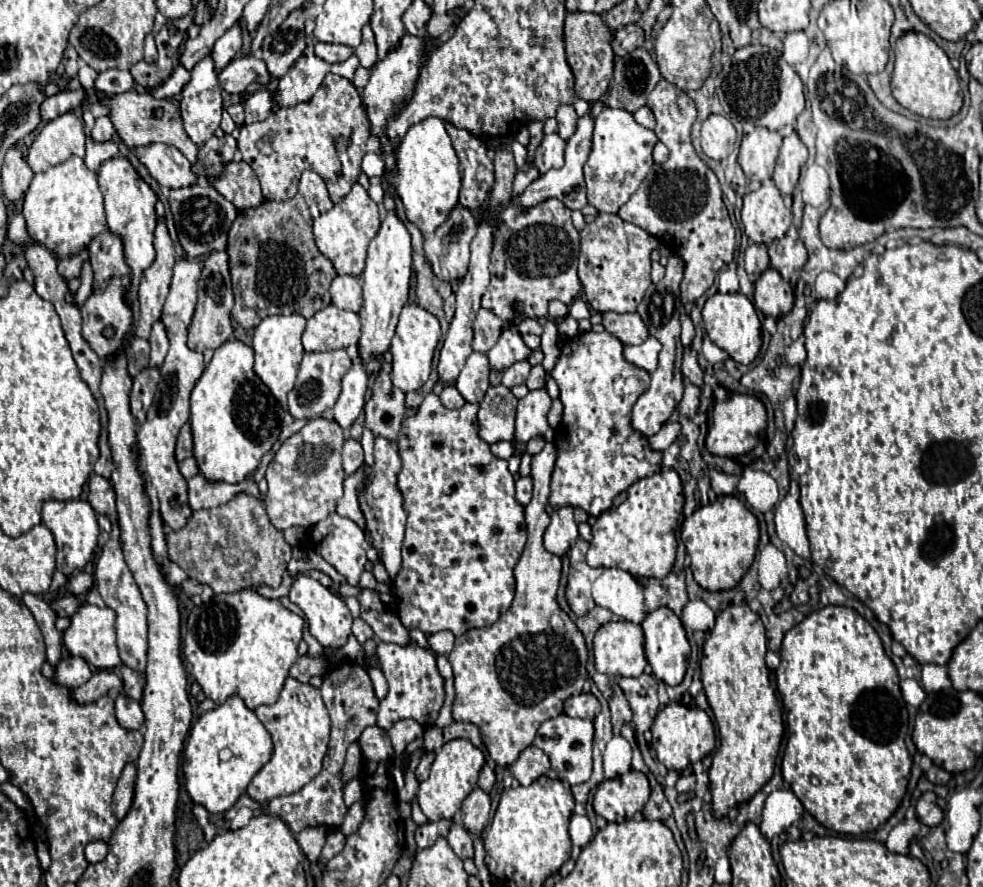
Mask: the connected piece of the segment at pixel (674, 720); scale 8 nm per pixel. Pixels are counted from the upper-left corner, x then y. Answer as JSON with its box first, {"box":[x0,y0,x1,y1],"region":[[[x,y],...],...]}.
{"box":[651,703,715,771],"region":[[[669,703],[665,705],[653,723],[651,729],[651,749],[655,751],[655,757],[659,763],[667,767],[667,771],[687,771],[691,765],[701,761],[705,755],[709,755],[715,749],[715,729],[711,719],[705,711],[701,711],[695,705],[681,705],[681,703]]]}

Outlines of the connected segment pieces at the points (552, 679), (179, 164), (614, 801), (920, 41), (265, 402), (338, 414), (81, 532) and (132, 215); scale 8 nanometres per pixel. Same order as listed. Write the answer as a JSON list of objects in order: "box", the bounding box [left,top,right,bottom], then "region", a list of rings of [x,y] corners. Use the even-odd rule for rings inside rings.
[{"box":[449,443,587,767],"region":[[[547,443],[541,453],[533,455],[531,463],[531,477],[533,477],[533,499],[525,507],[525,521],[527,521],[527,545],[525,551],[515,567],[515,579],[517,579],[517,589],[515,589],[515,599],[491,627],[485,629],[471,629],[469,633],[461,635],[455,639],[455,647],[449,653],[449,661],[453,667],[453,677],[455,677],[455,701],[453,701],[453,719],[455,721],[471,721],[481,729],[485,749],[489,757],[501,765],[507,767],[511,765],[523,749],[527,749],[533,739],[537,729],[541,727],[543,721],[557,717],[563,711],[563,703],[567,697],[573,693],[581,693],[583,683],[587,681],[587,647],[583,633],[577,629],[577,625],[567,617],[565,611],[561,611],[555,595],[559,587],[559,577],[561,577],[561,557],[545,551],[543,547],[543,533],[545,525],[549,525],[549,515],[545,513],[545,505],[549,501],[549,479],[555,467],[557,459],[557,449],[555,443]],[[553,615],[563,617],[565,627],[561,633],[555,633],[549,625],[549,619]]]},{"box":[133,143,197,189],"region":[[[157,143],[133,151],[145,163],[151,177],[157,179],[159,185],[167,189],[181,189],[197,183],[197,177],[191,171],[191,163],[179,149],[165,143]]]},{"box":[593,769,649,821],"region":[[[631,769],[629,773],[625,773],[621,777],[607,779],[607,781],[603,781],[603,783],[597,785],[595,799],[593,799],[593,809],[595,809],[597,815],[605,817],[607,821],[617,821],[619,817],[625,819],[627,815],[633,817],[635,811],[643,809],[643,805],[647,803],[647,799],[649,799],[649,781],[647,781],[647,777],[641,771],[633,771]]]},{"box":[891,31,963,119],"region":[[[909,31],[901,35],[895,43],[895,71],[891,79],[893,97],[921,117],[931,119],[949,119],[951,115],[959,113],[963,105],[961,89],[959,89],[959,75],[949,63],[945,51],[927,35]]]},{"box":[191,339,281,483],"region":[[[239,339],[219,345],[191,391],[191,429],[199,471],[211,481],[239,483],[251,475],[281,433],[277,399],[253,371],[253,349]]]},{"box":[333,363,369,429],"region":[[[353,363],[353,367],[347,371],[347,375],[341,381],[341,395],[333,407],[335,421],[347,429],[355,423],[357,415],[363,411],[365,393],[369,385],[369,375],[361,363]]]},{"box":[41,499,99,575],"region":[[[75,499],[75,501],[45,501],[41,511],[41,521],[51,529],[55,543],[57,543],[57,571],[63,575],[71,575],[77,569],[83,569],[97,547],[99,527],[97,527],[97,515],[93,507],[87,501]]]},{"box":[97,155,157,303],"region":[[[121,155],[111,157],[99,165],[97,183],[105,197],[105,213],[107,213],[109,229],[125,237],[125,259],[133,277],[133,289],[129,289],[129,301],[135,303],[137,301],[137,277],[141,277],[141,273],[153,263],[153,225],[157,221],[157,215],[155,215],[157,195],[139,177],[131,161]]]}]

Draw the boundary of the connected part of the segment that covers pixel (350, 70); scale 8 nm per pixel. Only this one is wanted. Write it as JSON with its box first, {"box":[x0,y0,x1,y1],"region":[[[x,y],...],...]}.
{"box":[331,55,359,79],"region":[[[351,55],[349,59],[345,59],[345,61],[341,61],[341,63],[335,63],[335,65],[331,67],[331,71],[337,73],[337,75],[341,75],[341,77],[345,77],[345,79],[351,79],[357,67],[359,67],[359,61],[357,61],[355,55]]]}

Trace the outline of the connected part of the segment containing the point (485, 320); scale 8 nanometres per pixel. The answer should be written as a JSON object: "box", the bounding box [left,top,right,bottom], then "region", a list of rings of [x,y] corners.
{"box":[473,309,503,353],"region":[[[479,309],[477,319],[475,319],[475,337],[473,337],[473,349],[479,353],[487,353],[499,337],[503,321],[489,309]]]}

